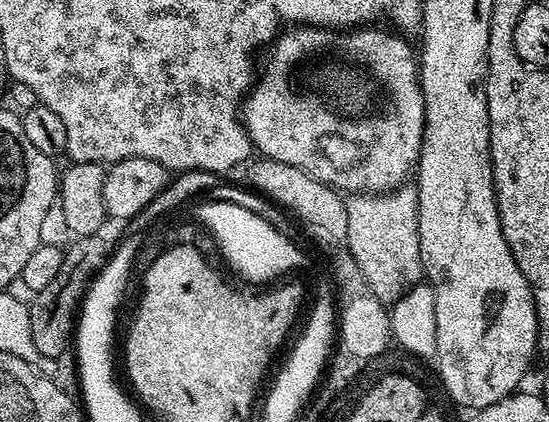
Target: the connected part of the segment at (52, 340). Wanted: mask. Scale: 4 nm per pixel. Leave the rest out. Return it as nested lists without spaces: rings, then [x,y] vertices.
[[[105,218],[102,226],[94,230],[94,234],[73,239],[67,245],[58,275],[48,283],[46,290],[37,292],[31,297],[32,300],[28,304],[30,334],[34,334],[34,346],[38,346],[38,354],[45,361],[56,360],[67,348],[69,351],[73,347],[84,293],[124,239],[126,235],[124,228],[125,221]]]

